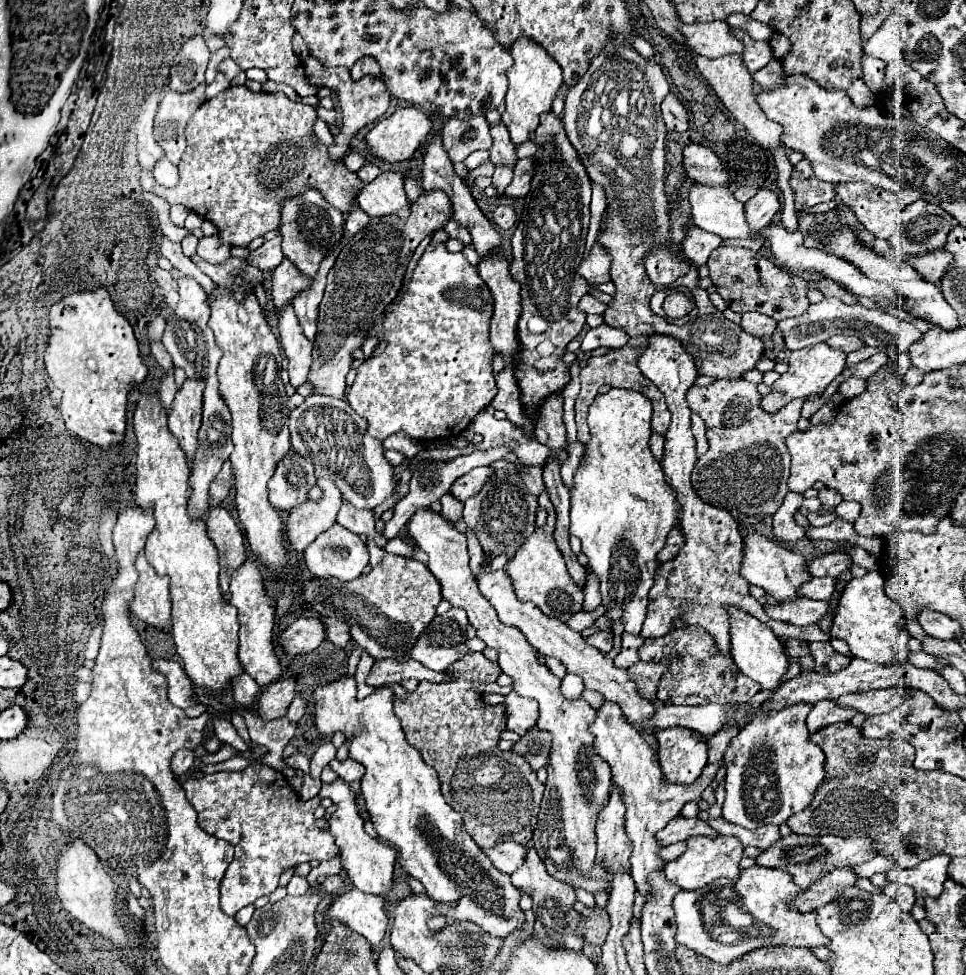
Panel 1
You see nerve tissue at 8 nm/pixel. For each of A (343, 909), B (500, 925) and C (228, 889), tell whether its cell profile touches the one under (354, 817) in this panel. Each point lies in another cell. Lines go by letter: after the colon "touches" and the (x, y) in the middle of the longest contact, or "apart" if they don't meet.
A: touches (366, 892)
B: touches (390, 845)
C: touches (333, 836)

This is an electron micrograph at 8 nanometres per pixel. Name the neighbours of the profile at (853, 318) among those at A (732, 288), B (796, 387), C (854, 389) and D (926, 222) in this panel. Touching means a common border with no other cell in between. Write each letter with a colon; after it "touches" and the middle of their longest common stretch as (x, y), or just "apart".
A: touches (796, 316)
B: touches (808, 346)
C: apart
D: apart

